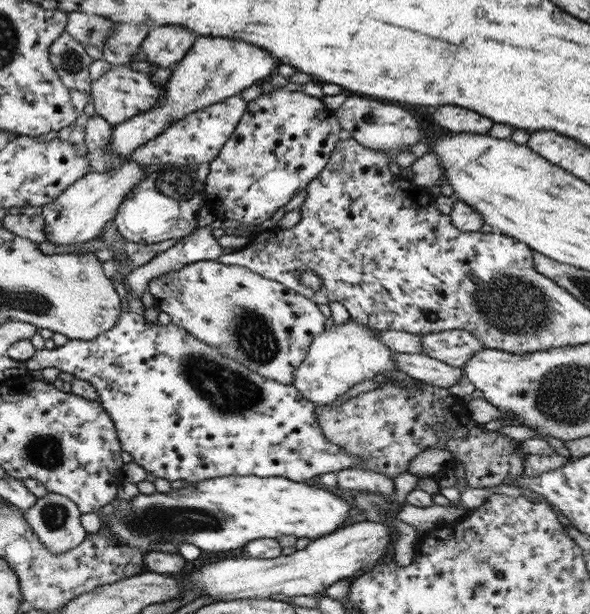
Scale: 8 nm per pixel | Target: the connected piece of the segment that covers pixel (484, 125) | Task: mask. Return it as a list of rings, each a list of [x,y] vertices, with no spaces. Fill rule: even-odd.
[[[437,106],[430,118],[436,126],[456,134],[485,134],[492,126],[492,120],[458,106]]]

